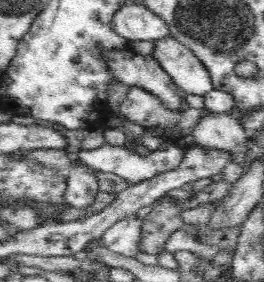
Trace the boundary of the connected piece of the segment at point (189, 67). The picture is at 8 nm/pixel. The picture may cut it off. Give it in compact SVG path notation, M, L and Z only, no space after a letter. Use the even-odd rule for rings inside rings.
M172 35L154 41L151 53L176 85L187 94L205 96L213 89L210 72L206 66Z

